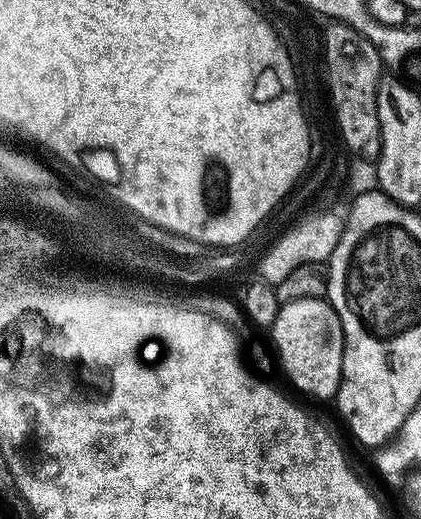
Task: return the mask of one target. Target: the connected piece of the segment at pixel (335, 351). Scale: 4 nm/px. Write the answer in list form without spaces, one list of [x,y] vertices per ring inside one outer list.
[[[311,298],[283,303],[270,328],[270,341],[280,357],[280,369],[301,395],[335,399],[342,376],[344,333],[334,308],[327,300]]]

